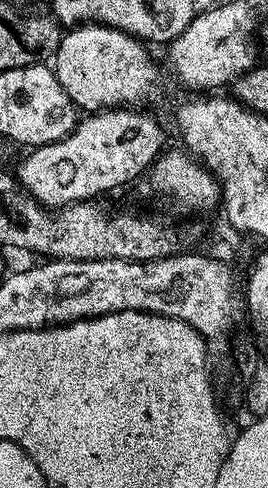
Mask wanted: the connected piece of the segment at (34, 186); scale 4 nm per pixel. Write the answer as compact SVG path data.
M117 107L96 111L80 118L74 130L61 141L37 147L26 152L23 164L17 170L17 178L39 204L47 208L65 207L69 203L82 203L103 197L114 187L123 187L134 181L138 175L146 176L149 168L164 150L163 127L147 112L147 109Z

